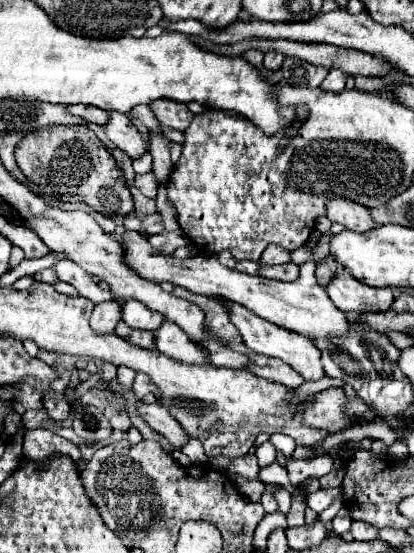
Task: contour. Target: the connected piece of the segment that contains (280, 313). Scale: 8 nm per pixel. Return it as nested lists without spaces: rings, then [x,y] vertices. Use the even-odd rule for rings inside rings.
[[[126,231],[123,235],[123,248],[127,254],[127,264],[131,268],[153,282],[173,282],[177,286],[185,286],[191,292],[205,294],[211,298],[223,296],[225,300],[243,304],[253,314],[285,328],[291,332],[297,332],[309,340],[317,338],[343,338],[349,330],[347,314],[341,312],[327,296],[327,292],[317,284],[315,278],[315,262],[301,264],[301,276],[295,282],[283,284],[279,280],[269,280],[263,276],[249,276],[239,270],[231,270],[219,264],[217,256],[197,256],[191,260],[175,260],[173,256],[161,256],[157,250],[149,244],[143,234],[136,231]]]

